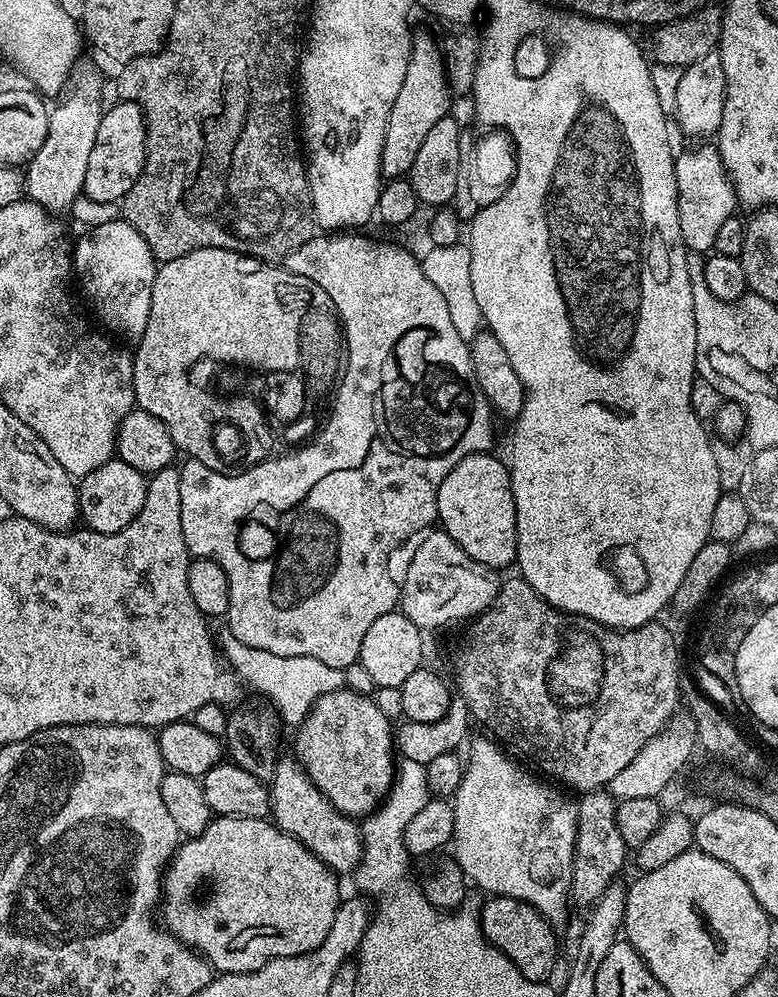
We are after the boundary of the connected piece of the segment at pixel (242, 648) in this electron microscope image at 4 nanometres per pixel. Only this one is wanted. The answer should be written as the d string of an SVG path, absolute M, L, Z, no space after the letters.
M225 631L223 635L224 637L219 637L218 648L227 667L231 668L247 687L249 684L250 687L262 692L280 711L279 719L285 725L300 725L308 716L312 704L318 698L322 698L322 694L345 687L345 673L334 666L326 666L326 662L318 662L318 658L286 658L270 654L266 650L254 650L254 646L238 642L238 638L234 638L230 631Z

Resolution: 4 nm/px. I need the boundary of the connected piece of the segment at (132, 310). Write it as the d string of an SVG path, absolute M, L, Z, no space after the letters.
M123 218L104 220L94 225L80 241L75 241L72 266L75 279L78 284L80 280L93 310L105 324L103 327L109 333L121 332L131 342L139 341L146 322L150 322L150 294L158 267L156 256L150 246L146 246L146 238Z

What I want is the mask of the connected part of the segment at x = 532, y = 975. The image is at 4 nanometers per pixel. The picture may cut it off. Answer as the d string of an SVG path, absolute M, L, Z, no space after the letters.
M498 895L485 901L484 909L481 907L478 912L485 938L502 950L502 954L506 954L506 958L510 958L526 978L547 981L548 975L556 968L557 936L548 919L534 910L534 906L512 896Z

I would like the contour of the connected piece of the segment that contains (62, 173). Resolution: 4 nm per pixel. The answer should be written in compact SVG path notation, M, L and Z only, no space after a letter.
M79 72L75 73L74 83L63 97L65 100L49 111L46 142L42 142L39 150L27 161L24 172L27 199L41 204L47 212L53 214L60 214L63 208L71 209L72 203L82 195L86 165L90 162L90 150L94 150L94 138L98 134L100 117L106 111L105 105L100 105L99 74Z

